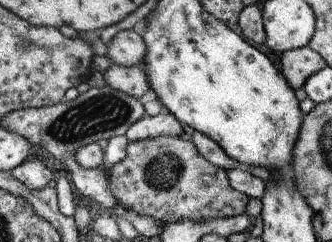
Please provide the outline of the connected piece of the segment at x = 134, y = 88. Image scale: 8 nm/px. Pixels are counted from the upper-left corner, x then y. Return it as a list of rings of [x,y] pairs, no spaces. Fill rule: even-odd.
[[[112,64],[106,72],[103,72],[103,75],[107,86],[134,98],[142,98],[151,88],[147,73],[141,65],[121,66]]]

